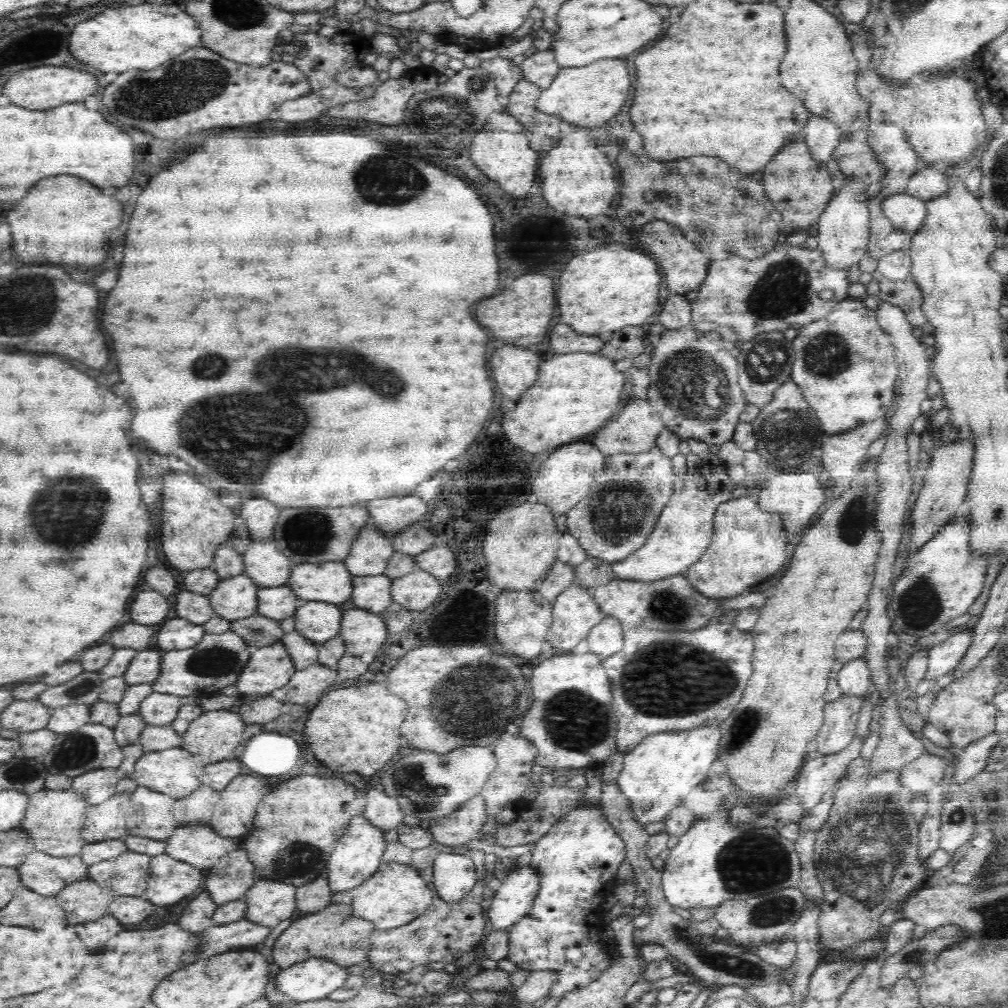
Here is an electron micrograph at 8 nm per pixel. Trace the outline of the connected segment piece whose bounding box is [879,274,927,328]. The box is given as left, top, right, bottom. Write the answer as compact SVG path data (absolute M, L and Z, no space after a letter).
M908 274L906 278L888 278L882 275L879 280L879 298L906 310L908 320L914 328L927 320L922 310L923 294L918 281Z

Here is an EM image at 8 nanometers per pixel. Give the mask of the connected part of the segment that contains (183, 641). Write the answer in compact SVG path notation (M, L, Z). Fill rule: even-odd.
M184 618L166 619L162 623L163 626L156 634L156 642L158 642L158 647L164 651L188 648L188 646L196 644L205 634L201 625L194 624Z

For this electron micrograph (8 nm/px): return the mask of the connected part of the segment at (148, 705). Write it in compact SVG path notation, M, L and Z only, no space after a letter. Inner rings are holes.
M153 690L141 700L139 711L148 725L160 726L171 723L180 707L179 696Z

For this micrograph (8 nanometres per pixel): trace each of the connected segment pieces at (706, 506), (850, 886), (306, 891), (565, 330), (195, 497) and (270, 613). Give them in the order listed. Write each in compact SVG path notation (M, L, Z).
M705 460L696 470L686 469L683 476L675 476L668 505L656 518L645 543L622 560L612 562L615 576L628 580L658 580L680 572L684 574L686 568L706 552L712 540L712 518L718 507L733 500L739 490L740 485L734 485L728 467L719 460Z
M858 754L858 758L854 758L842 772L842 776L834 782L834 787L830 791L832 793L832 798L830 798L830 810L828 810L828 818L826 822L822 824L821 828L815 834L815 846L813 851L813 866L815 867L815 872L825 891L825 902L822 907L820 907L820 915L818 916L818 928L819 928L819 940L821 946L824 948L844 950L850 946L858 945L864 940L875 939L881 936L883 933L883 928L879 923L879 917L886 910L893 909L895 902L898 898L906 898L912 894L912 892L919 888L921 885L925 884L927 875L929 874L927 870L920 865L917 858L917 843L919 842L919 823L916 822L915 818L912 817L912 812L910 812L910 802L912 802L912 796L914 794L926 794L927 792L912 792L904 781L902 780L903 768L892 768L892 769L874 769L872 767L874 760L873 755L863 756L863 754Z
M322 874L319 878L297 888L296 903L297 909L302 913L316 913L331 904L334 892L331 889L330 881Z
M566 324L554 326L554 330L550 332L550 342L548 342L550 350L554 350L558 354L568 354L568 352L598 352L602 344L603 342L600 342L596 336L576 334Z
M184 472L162 476L162 550L175 568L186 571L210 567L218 544L230 541L236 510L224 506L218 494Z
M287 584L272 587L256 585L255 612L258 615L275 621L284 620L293 616L300 602Z

